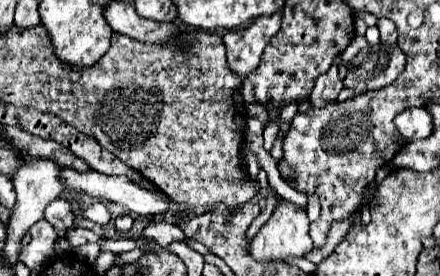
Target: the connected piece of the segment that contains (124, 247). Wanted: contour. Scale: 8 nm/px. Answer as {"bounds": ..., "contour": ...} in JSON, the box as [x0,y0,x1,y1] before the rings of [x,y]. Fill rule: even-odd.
{"bounds":[100,237,140,254],"contour":[[[140,237],[137,238],[119,238],[119,239],[104,239],[100,244],[100,249],[109,250],[114,254],[118,254],[121,252],[131,251],[137,247]]]}

